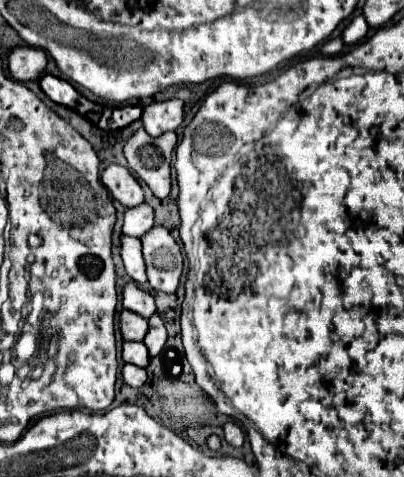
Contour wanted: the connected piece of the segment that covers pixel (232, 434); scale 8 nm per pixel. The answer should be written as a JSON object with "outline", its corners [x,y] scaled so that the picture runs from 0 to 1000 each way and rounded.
{"outline":[[[579,885],[554,889],[554,922],[559,922],[569,935],[579,935],[579,939],[594,939],[594,935],[599,935],[604,910],[599,910],[599,901],[589,897],[589,889],[579,889]]]}

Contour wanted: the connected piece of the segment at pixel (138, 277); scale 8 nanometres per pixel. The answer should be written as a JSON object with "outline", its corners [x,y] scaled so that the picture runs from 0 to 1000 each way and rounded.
{"outline":[[[297,495],[297,537],[312,562],[312,574],[342,591],[356,595],[361,591],[361,570],[356,570],[356,541],[347,532],[347,503],[327,499],[327,495]]]}

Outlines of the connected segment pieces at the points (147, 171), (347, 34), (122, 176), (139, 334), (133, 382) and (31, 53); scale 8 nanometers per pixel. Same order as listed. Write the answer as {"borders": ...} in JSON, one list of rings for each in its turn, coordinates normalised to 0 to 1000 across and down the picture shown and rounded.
{"borders":[[[[347,268],[307,306],[307,327],[322,356],[351,373],[386,415],[411,415],[421,407],[421,340],[426,314],[436,306],[436,281],[411,277],[391,289],[366,285]]],[[[881,34],[881,38],[861,50],[861,59],[847,67],[847,84],[851,84],[851,92],[881,92],[881,88],[891,88],[896,80],[906,80],[911,63],[916,63],[916,55],[911,55],[911,46],[901,42],[901,34]]],[[[272,344],[248,365],[248,377],[267,394],[277,415],[292,419],[302,432],[322,436],[322,432],[337,432],[337,428],[356,423],[351,394],[347,394],[342,377],[322,365],[317,352],[307,352],[297,344]]],[[[317,650],[297,654],[297,700],[307,713],[351,713],[361,704],[361,692],[366,692],[361,667]]],[[[312,763],[302,776],[302,792],[317,809],[351,813],[351,805],[361,801],[361,776],[347,767],[332,767],[332,763]]],[[[45,96],[20,109],[20,151],[45,172],[94,168],[109,155],[114,130],[114,109],[74,96]]]]}

